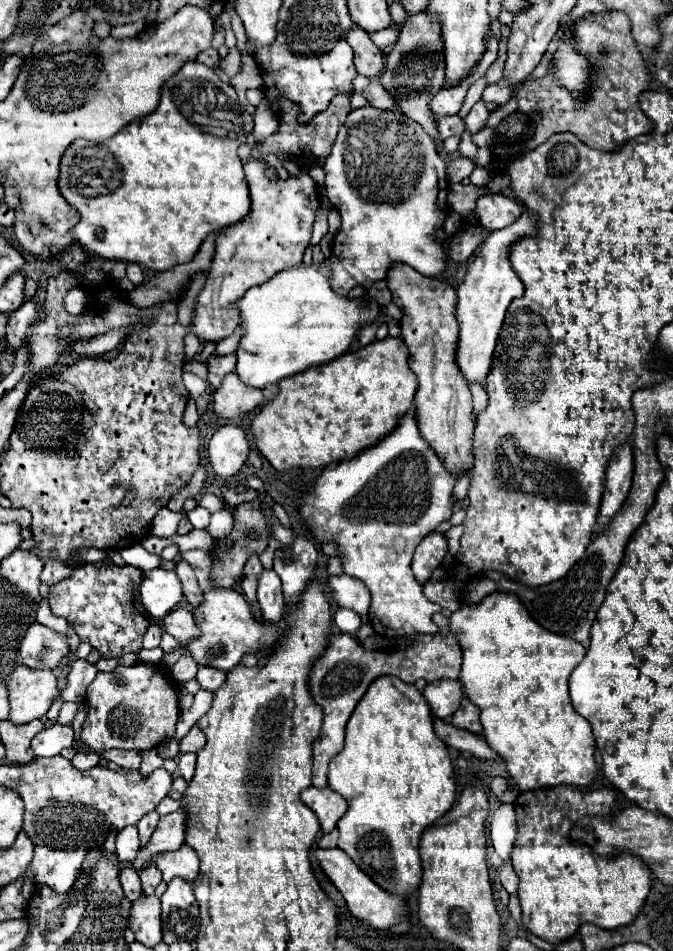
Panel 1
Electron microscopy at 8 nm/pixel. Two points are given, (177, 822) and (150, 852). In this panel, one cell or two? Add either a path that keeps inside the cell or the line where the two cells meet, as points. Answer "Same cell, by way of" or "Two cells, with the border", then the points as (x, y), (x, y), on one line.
Same cell, by way of (165, 845)

